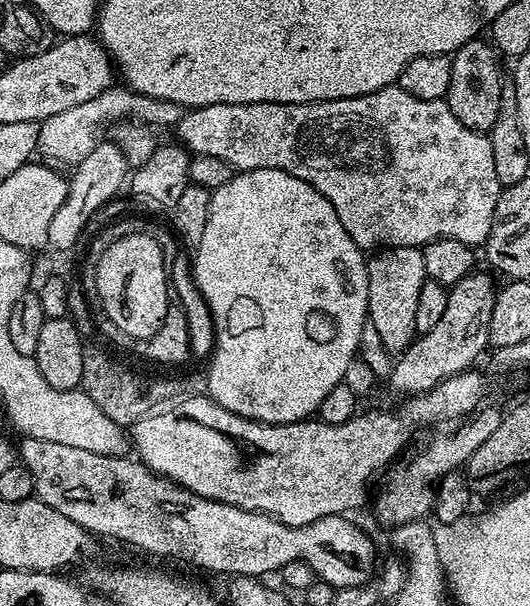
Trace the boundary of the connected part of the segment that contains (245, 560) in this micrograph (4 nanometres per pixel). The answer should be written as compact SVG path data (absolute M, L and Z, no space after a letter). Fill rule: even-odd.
M23 436L20 441L17 444L19 459L29 474L33 474L38 500L45 502L45 506L53 506L53 510L65 514L65 518L77 522L96 538L108 536L111 540L132 544L151 556L172 556L207 572L227 572L228 577L263 578L266 572L278 573L287 563L298 560L307 563L318 579L329 582L329 586L337 590L356 588L376 575L375 544L346 515L326 516L309 526L290 528L260 512L241 510L225 502L201 498L187 488L174 484L166 476L159 476L138 458L127 460L126 455L102 456L93 454L93 450L64 446L61 442L45 442L45 438L32 436Z

